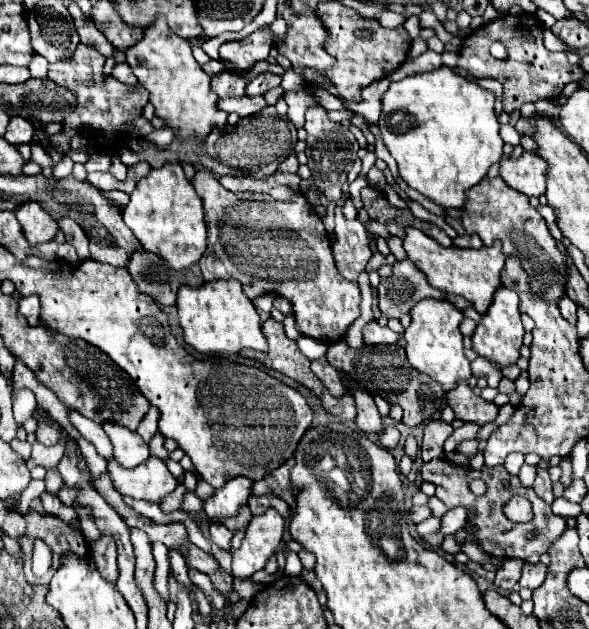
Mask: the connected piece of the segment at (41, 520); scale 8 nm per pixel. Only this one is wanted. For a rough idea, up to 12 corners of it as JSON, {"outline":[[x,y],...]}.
{"outline":[[26,515],[26,531],[18,539],[26,563],[36,537],[50,545],[52,569],[60,567],[64,551],[90,557],[84,535],[54,515]]}

